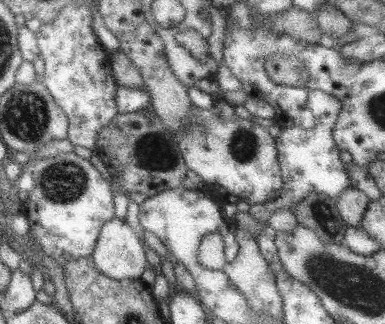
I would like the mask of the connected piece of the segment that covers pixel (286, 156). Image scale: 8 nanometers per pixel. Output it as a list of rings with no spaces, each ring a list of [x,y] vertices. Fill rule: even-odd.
[[[310,90],[307,97],[308,109],[316,124],[310,130],[290,124],[288,128],[282,129],[275,138],[284,189],[282,189],[282,194],[278,194],[274,200],[250,205],[247,212],[258,221],[267,223],[268,216],[278,208],[290,208],[294,211],[296,203],[312,192],[322,193],[329,198],[336,199],[344,189],[351,187],[348,176],[346,176],[345,163],[338,158],[339,149],[333,139],[333,128],[336,117],[340,113],[340,100],[320,90]]]

